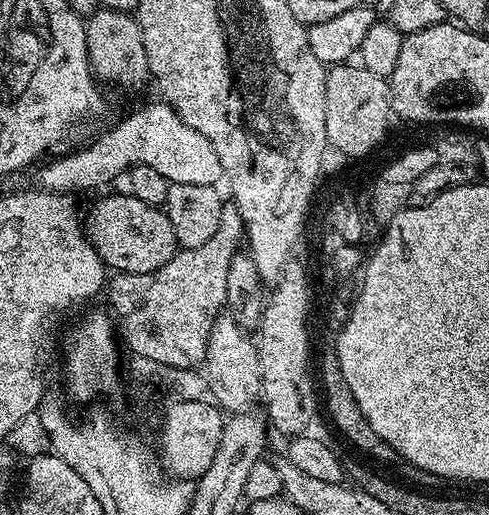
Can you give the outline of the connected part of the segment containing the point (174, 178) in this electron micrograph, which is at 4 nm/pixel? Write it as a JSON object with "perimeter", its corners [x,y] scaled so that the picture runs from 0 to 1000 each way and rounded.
{"perimeter":[[[317,194],[284,214],[249,229],[227,252],[217,252],[186,283],[143,299],[137,307],[119,307],[112,315],[94,311],[67,332],[59,359],[74,369],[96,369],[108,377],[143,377],[151,369],[192,369],[198,361],[217,361],[231,346],[260,336],[280,318],[319,326],[350,357],[417,357],[444,363],[458,340],[450,303],[425,280],[401,249],[389,249],[376,233],[339,198]]]}

